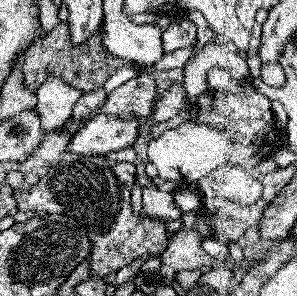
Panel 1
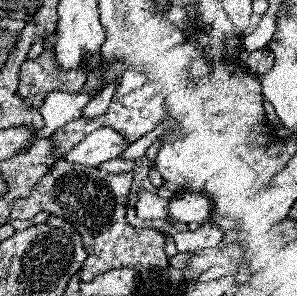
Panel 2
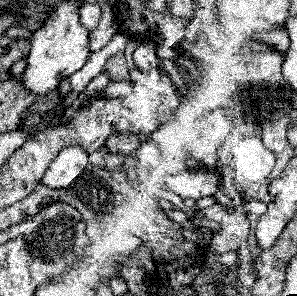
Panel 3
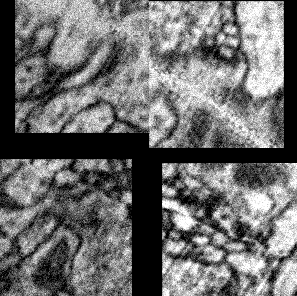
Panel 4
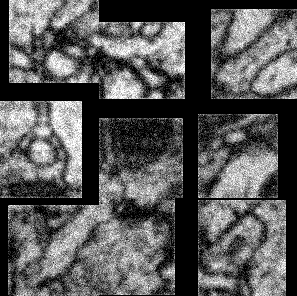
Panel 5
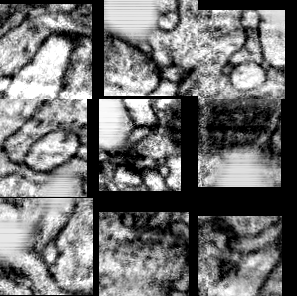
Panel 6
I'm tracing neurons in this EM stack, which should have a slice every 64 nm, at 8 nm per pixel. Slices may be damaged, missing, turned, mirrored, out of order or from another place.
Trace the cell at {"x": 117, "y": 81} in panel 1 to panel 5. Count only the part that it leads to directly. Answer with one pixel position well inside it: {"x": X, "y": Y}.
{"x": 153, "y": 79}

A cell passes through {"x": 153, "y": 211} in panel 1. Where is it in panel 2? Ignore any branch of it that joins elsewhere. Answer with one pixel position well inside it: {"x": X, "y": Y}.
{"x": 149, "y": 206}

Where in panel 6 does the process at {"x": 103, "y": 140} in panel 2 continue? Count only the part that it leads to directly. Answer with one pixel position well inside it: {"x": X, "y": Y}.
{"x": 55, "y": 150}

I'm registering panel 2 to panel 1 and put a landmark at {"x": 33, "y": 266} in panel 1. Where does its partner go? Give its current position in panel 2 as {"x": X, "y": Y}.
{"x": 36, "y": 279}

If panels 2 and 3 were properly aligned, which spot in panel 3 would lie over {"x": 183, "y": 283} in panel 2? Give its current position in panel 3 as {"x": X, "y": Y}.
{"x": 198, "y": 253}

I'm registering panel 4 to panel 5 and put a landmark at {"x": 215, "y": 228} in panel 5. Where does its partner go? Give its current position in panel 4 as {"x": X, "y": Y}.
{"x": 36, "y": 240}

